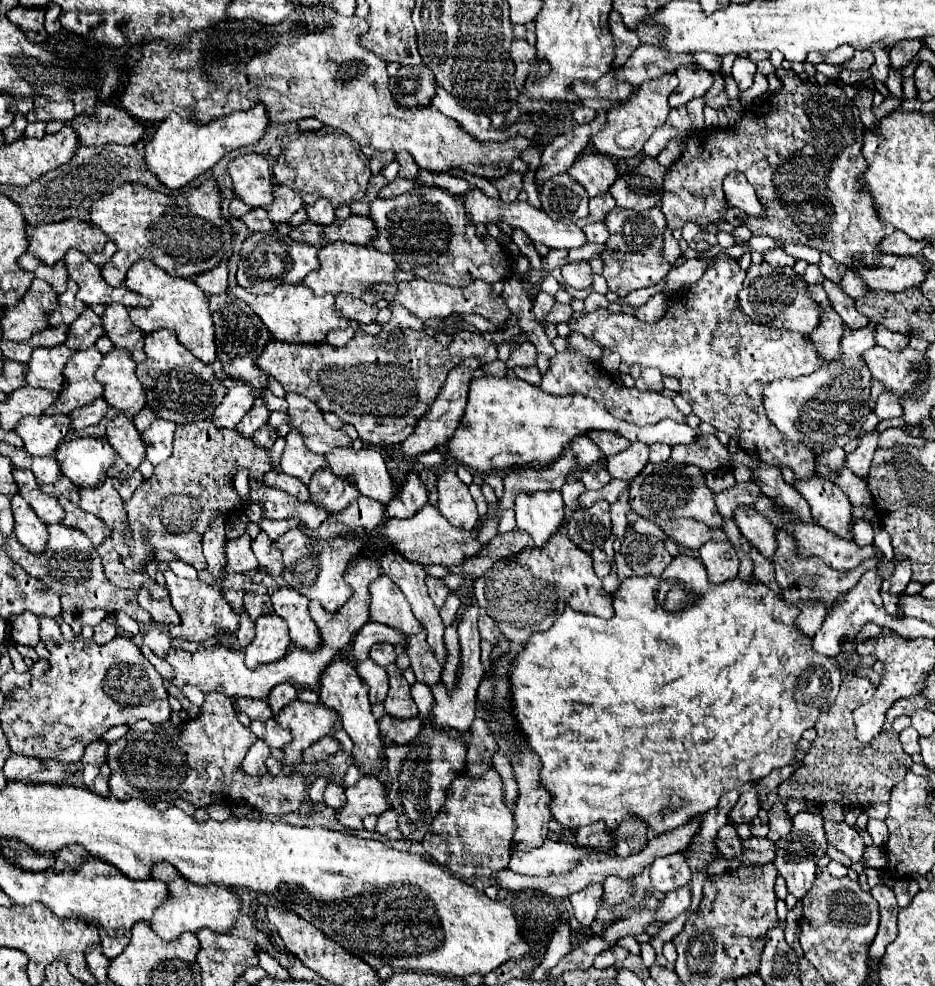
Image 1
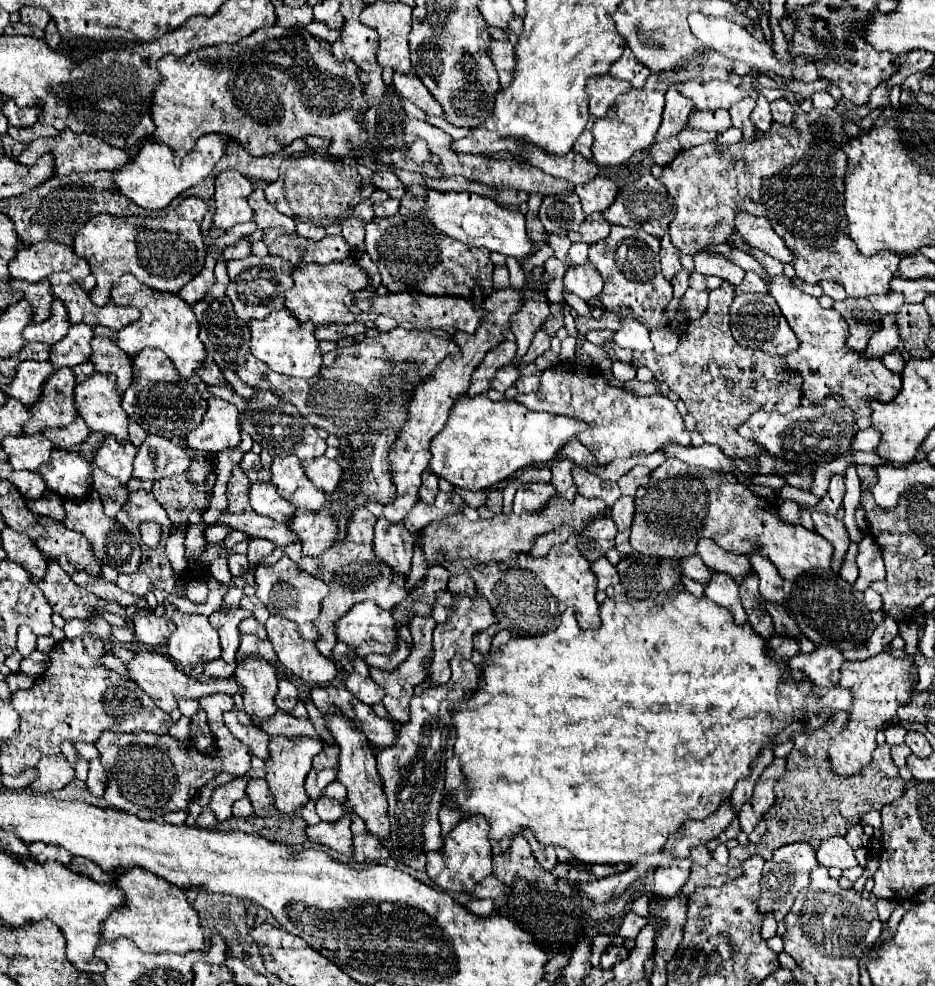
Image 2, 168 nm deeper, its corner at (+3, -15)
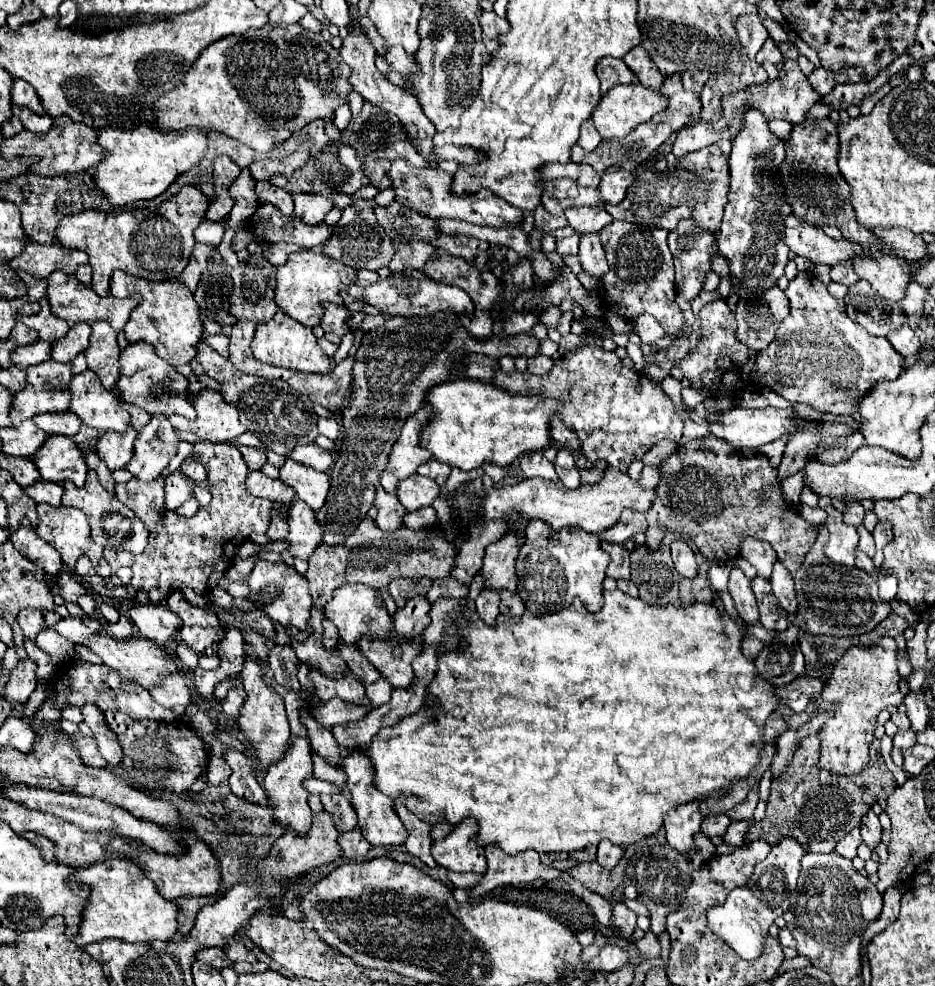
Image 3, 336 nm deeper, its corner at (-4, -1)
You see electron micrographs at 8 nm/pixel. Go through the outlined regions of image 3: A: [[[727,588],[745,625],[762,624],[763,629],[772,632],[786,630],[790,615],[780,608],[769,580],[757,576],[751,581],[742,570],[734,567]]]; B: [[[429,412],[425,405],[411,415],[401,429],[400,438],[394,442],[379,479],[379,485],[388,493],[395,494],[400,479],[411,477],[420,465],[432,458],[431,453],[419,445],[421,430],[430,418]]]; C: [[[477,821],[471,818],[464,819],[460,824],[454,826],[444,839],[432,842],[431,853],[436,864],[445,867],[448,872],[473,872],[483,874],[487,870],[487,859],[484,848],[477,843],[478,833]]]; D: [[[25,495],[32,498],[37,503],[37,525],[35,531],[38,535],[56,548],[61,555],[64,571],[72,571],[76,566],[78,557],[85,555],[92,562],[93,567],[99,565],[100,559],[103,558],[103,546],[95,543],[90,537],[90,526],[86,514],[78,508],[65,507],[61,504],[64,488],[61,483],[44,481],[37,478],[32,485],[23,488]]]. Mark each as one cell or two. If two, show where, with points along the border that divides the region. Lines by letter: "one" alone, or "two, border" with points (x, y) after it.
A: two, border (751, 581), (750, 588), (758, 608), (759, 623)
B: one
C: one
D: two, border (37, 504), (43, 502), (53, 506), (61, 504)

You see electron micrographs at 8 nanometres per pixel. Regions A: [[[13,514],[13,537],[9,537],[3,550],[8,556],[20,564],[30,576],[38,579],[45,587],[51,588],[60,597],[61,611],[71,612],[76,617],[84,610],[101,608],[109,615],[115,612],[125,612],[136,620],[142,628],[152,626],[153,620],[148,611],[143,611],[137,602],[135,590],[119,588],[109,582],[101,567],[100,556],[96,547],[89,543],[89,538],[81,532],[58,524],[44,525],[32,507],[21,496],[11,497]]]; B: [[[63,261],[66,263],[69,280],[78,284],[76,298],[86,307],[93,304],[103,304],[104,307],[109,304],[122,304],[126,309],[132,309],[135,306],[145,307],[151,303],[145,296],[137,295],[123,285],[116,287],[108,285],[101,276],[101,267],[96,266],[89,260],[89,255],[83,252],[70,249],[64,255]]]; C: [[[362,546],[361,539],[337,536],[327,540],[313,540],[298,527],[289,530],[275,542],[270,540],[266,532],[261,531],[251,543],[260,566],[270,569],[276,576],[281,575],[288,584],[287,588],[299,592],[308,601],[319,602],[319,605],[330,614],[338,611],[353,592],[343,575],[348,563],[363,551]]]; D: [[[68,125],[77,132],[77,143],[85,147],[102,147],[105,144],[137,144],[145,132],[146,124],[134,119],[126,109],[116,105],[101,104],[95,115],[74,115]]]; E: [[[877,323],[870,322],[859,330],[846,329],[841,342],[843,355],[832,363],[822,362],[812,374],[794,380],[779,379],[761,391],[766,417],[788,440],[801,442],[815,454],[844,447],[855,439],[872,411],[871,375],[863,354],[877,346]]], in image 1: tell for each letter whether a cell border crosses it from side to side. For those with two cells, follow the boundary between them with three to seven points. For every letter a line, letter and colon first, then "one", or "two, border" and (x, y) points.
A: two, border (47, 525), (48, 539), (46, 546), (38, 554), (33, 554), (12, 538)
B: one
C: two, border (275, 542), (275, 547), (280, 552), (280, 559), (282, 561), (281, 574)
D: one
E: one

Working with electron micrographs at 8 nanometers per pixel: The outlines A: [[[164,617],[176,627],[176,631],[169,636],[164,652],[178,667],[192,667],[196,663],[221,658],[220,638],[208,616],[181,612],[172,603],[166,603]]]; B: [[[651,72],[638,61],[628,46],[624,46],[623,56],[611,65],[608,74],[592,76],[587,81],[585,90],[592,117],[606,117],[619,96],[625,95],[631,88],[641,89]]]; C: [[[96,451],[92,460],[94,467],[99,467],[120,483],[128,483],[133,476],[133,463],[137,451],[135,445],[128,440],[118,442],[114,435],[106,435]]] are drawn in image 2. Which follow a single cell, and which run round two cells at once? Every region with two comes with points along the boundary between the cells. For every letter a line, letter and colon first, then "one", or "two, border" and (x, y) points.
A: one
B: two, border (608, 74), (626, 80), (632, 87)
C: one

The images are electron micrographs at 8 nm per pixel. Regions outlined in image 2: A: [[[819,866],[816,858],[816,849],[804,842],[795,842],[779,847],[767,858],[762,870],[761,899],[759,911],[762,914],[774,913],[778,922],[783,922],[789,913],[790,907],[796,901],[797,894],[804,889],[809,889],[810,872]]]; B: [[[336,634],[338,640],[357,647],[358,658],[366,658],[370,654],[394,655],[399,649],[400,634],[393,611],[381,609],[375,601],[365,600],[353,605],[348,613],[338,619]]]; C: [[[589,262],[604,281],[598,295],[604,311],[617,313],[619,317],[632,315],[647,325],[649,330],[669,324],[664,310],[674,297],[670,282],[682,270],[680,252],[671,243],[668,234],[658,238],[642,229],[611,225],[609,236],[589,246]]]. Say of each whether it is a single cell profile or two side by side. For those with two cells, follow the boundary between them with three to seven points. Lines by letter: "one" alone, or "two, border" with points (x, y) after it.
A: one
B: one
C: two, border (660, 238), (660, 269), (670, 280)

